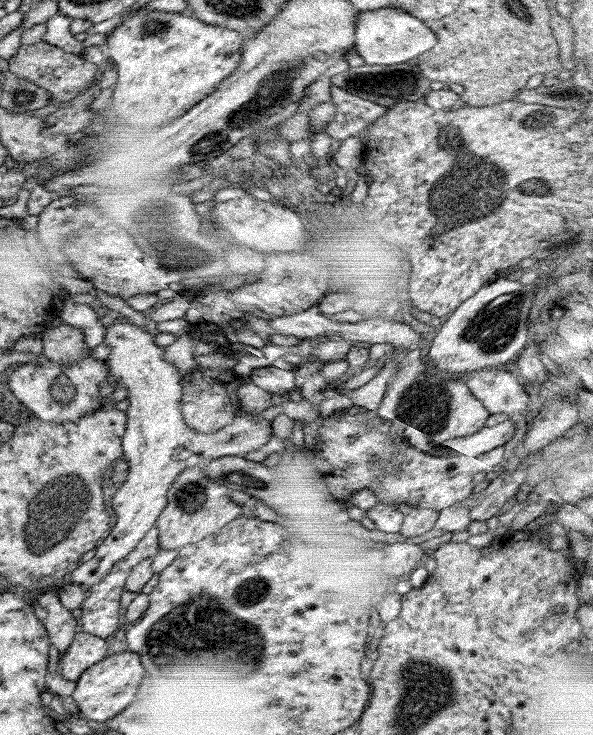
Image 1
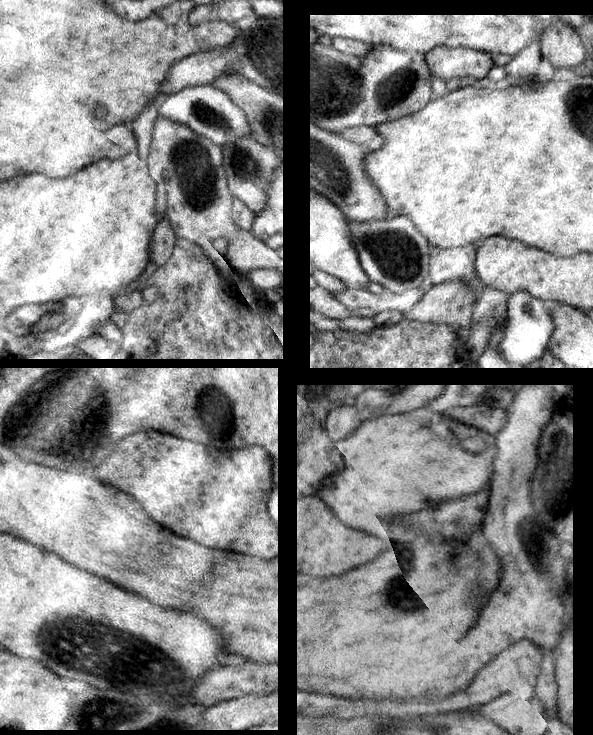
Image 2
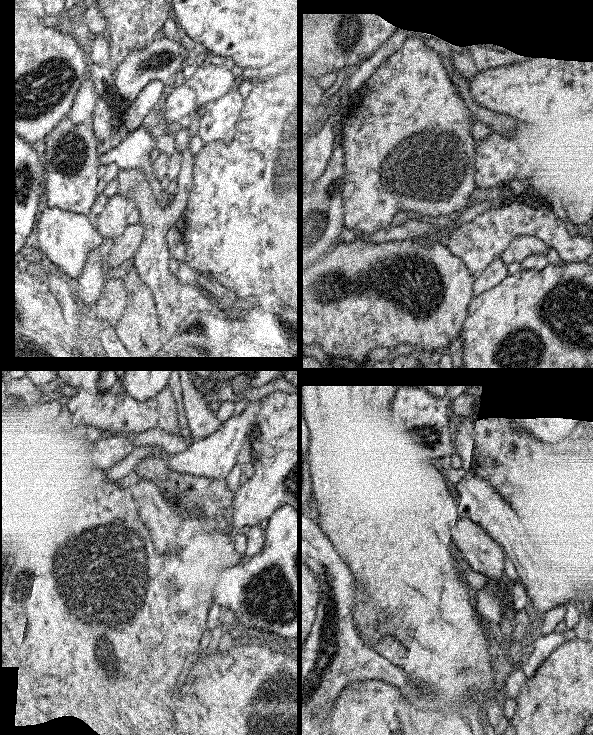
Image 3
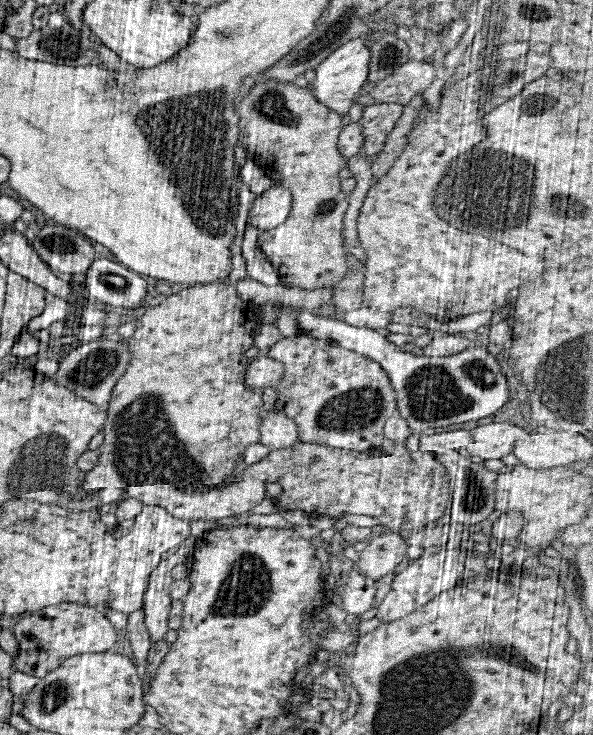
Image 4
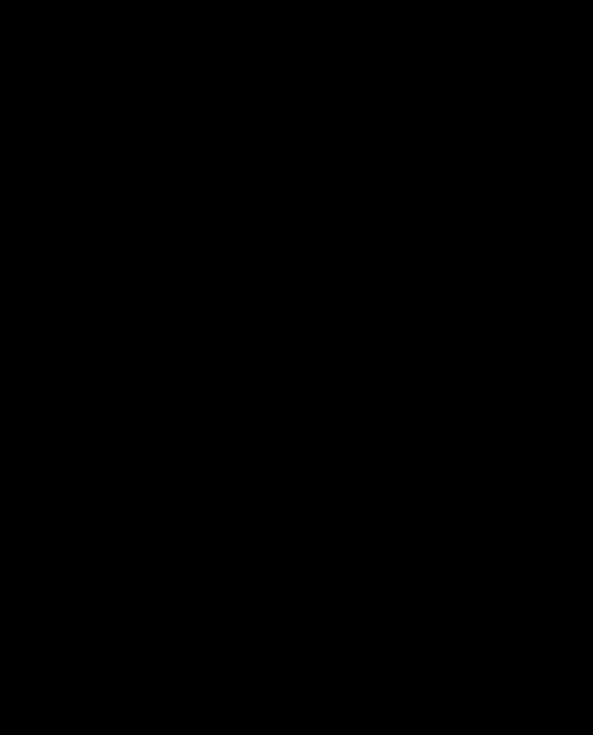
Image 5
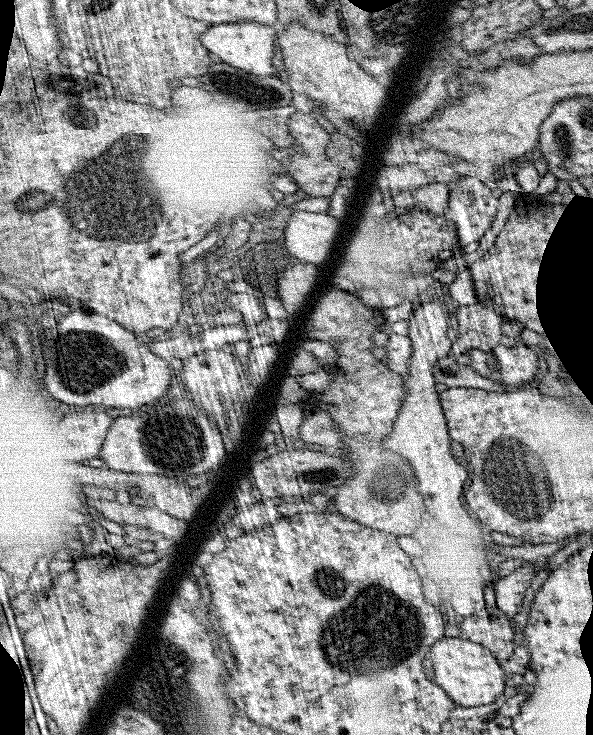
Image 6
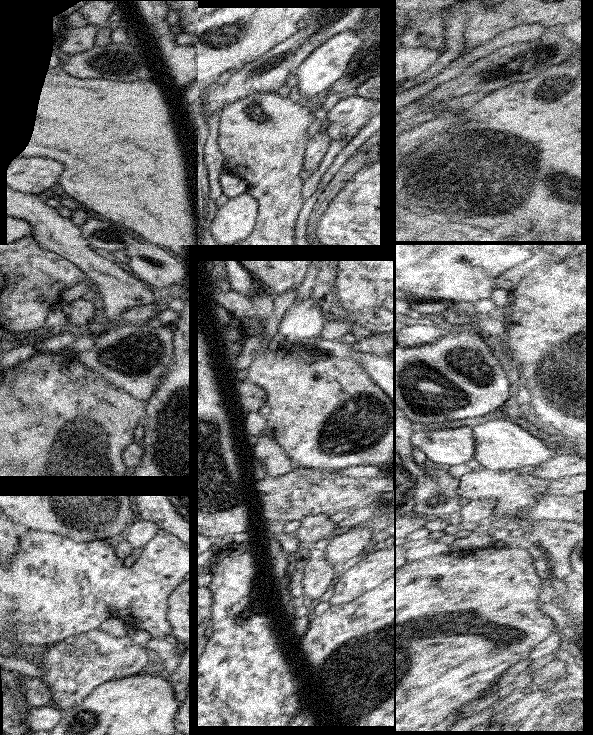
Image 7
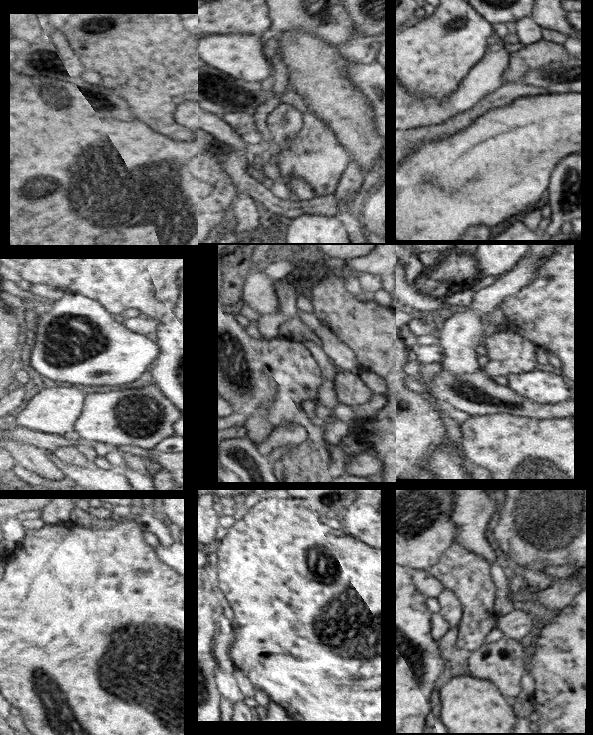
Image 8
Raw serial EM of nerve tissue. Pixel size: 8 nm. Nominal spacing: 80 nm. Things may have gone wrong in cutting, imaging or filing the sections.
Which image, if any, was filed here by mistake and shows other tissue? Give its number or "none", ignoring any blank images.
2

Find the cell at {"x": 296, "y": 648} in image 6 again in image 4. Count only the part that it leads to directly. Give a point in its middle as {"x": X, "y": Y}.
{"x": 254, "y": 613}

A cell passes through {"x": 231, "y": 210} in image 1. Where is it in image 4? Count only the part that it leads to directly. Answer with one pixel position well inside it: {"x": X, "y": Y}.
{"x": 270, "y": 210}

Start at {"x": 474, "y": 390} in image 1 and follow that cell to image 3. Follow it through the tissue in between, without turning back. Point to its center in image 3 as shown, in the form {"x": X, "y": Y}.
{"x": 66, "y": 237}

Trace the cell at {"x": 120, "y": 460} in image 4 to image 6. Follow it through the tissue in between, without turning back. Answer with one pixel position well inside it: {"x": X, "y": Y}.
{"x": 384, "y": 498}

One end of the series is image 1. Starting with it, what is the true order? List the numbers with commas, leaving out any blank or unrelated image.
1, 6, 8, 3, 7, 4

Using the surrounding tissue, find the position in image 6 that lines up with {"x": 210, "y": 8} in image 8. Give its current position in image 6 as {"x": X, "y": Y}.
{"x": 220, "y": 3}

